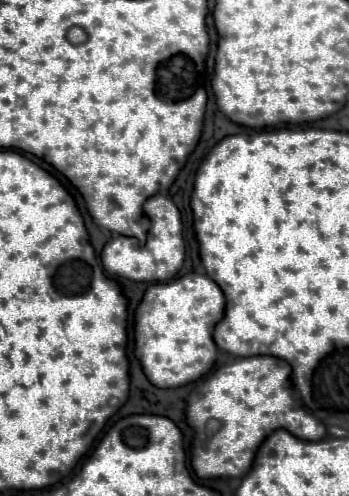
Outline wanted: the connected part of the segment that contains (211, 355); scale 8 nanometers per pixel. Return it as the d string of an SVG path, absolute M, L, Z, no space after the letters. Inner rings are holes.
M186 274L172 282L152 284L134 312L134 354L146 378L158 388L178 388L208 374L216 360L212 330L224 316L224 294L204 274Z

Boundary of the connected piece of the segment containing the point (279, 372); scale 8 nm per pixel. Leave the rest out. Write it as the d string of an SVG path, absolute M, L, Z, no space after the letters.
M252 356L252 358L238 358L232 364L220 366L214 370L194 392L190 392L186 400L186 422L194 430L192 438L192 470L202 480L212 478L240 478L244 476L254 460L254 454L262 440L272 434L274 430L288 430L294 432L296 438L304 440L322 440L326 436L324 426L310 414L306 414L294 394L292 382L290 382L292 368L288 362L272 356Z

